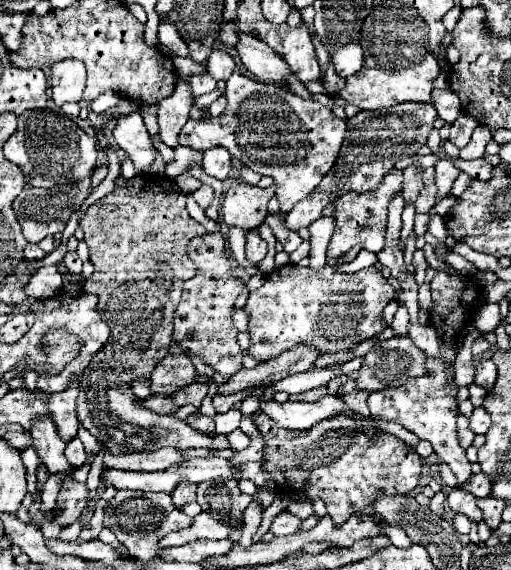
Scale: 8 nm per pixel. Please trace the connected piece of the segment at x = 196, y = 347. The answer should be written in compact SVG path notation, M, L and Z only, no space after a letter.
M206 233L204 237L190 239L190 243L188 243L188 259L196 265L196 275L184 283L182 301L180 301L180 305L176 309L176 315L174 315L172 345L180 353L192 351L194 355L202 357L202 361L206 365L210 365L212 369L216 369L224 379L230 379L232 375L236 375L236 371L242 369L242 357L244 357L242 349L240 349L240 345L236 341L238 329L232 323L234 301L242 293L244 281L238 279L238 277L230 277L230 255L226 251L226 245L228 245L228 239L226 239L224 233Z

